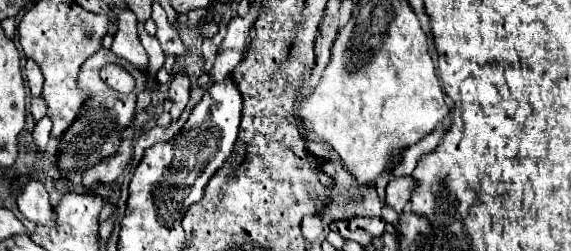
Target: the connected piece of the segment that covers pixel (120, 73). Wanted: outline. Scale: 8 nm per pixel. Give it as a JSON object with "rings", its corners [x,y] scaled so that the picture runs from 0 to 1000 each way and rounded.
{"rings":[[[186,255],[186,263],[175,279],[175,303],[179,303],[179,319],[182,319],[193,351],[200,351],[200,359],[207,359],[207,367],[228,375],[228,367],[235,359],[235,311],[231,311],[217,271],[210,271],[207,255]]]}

